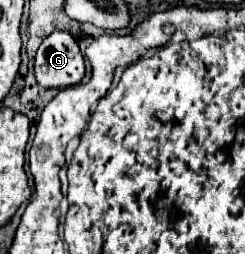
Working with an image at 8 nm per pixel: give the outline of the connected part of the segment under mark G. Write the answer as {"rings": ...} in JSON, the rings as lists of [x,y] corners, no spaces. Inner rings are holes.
{"rings":[[[66,31],[48,35],[36,51],[34,75],[40,87],[64,89],[80,83],[84,77],[84,59],[76,39]]]}

